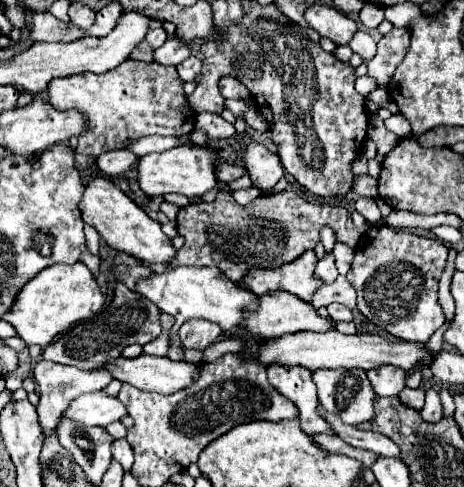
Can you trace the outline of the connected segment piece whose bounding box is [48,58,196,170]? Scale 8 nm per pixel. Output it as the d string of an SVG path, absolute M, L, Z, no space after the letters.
M128 58L104 74L82 72L68 78L54 78L48 84L48 102L58 110L78 108L92 124L92 128L78 140L78 170L94 168L100 154L114 148L124 148L128 142L142 136L184 136L195 129L196 114L190 108L186 118L186 96L176 66L162 66L156 62L146 64Z

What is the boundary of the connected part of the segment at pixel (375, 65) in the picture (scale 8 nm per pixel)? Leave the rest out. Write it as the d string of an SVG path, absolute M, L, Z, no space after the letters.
M394 28L392 32L384 34L378 42L376 56L364 62L368 66L368 76L374 78L380 88L386 88L390 84L398 64L404 60L408 48L410 48L410 30L408 28Z

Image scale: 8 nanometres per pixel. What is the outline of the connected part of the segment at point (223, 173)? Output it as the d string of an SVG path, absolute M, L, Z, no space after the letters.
M220 162L220 164L218 164L218 170L216 170L216 176L218 176L218 180L222 180L222 182L232 182L232 180L244 176L244 174L246 174L246 170L244 170L242 164Z

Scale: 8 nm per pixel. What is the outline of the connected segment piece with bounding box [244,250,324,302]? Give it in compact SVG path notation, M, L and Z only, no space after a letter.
M308 250L304 252L304 256L300 256L300 260L294 260L292 264L286 264L284 268L248 272L244 282L248 284L248 288L252 286L252 292L260 296L274 292L274 290L286 290L310 302L314 292L324 284L320 278L314 276L316 264L318 264L316 252Z

